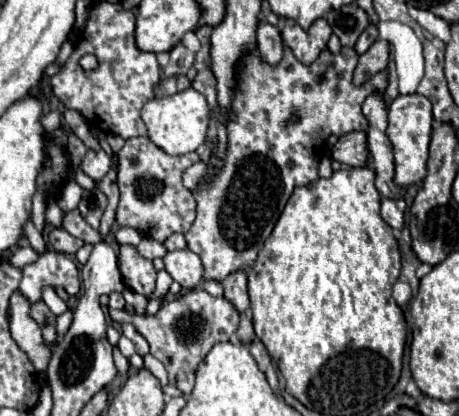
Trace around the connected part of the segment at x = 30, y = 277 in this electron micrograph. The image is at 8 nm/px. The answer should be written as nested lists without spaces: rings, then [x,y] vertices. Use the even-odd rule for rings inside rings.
[[[48,250],[34,264],[24,268],[18,290],[26,300],[38,302],[42,298],[42,286],[62,286],[70,296],[76,296],[80,290],[80,272],[66,254]]]

